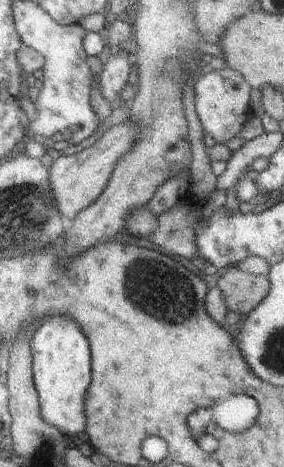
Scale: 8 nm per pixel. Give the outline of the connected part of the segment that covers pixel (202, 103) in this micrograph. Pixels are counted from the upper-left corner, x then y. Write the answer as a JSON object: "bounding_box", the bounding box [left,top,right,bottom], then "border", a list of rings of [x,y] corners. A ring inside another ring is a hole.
{"bounding_box":[195,67,252,144],"border":[[[229,67],[206,70],[195,84],[195,108],[204,132],[223,144],[238,136],[241,127],[252,114],[249,106],[251,90],[243,76]]]}

